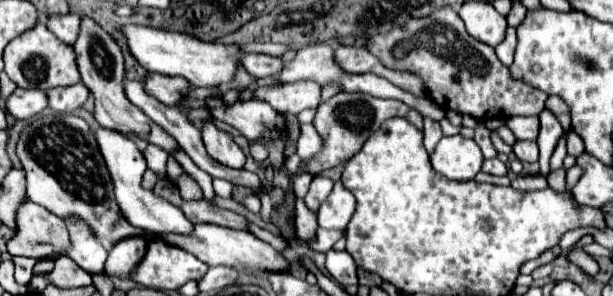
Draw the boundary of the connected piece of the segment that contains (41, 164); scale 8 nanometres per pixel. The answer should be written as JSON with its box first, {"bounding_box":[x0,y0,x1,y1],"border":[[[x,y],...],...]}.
{"bounding_box":[16,113,148,249],"border":[[[56,113],[46,115],[44,119],[36,119],[36,125],[30,125],[20,133],[16,155],[22,163],[22,169],[26,171],[26,193],[30,201],[42,205],[62,219],[86,219],[106,249],[112,249],[114,243],[130,235],[142,235],[148,239],[144,231],[132,227],[120,215],[106,163],[98,153],[94,133],[82,117]]]}

